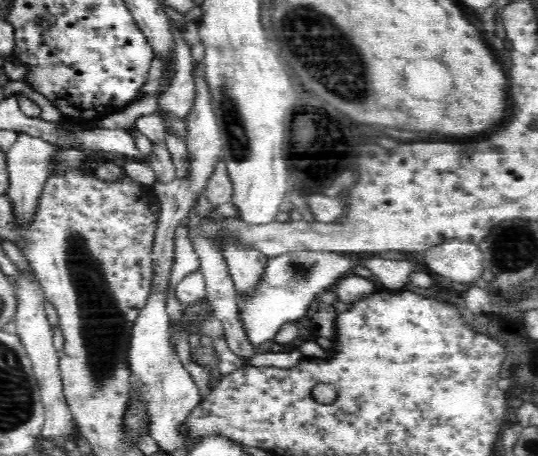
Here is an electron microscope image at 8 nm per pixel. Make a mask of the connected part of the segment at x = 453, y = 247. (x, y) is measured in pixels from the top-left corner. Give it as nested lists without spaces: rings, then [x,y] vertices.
[[[448,239],[428,247],[420,257],[435,274],[460,283],[472,283],[486,273],[482,250],[477,244],[461,239]]]

